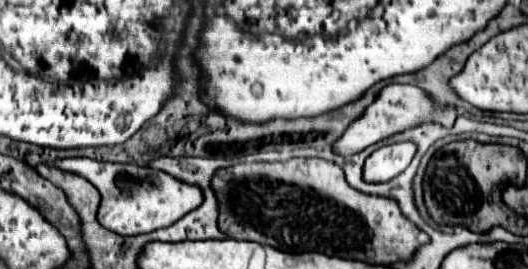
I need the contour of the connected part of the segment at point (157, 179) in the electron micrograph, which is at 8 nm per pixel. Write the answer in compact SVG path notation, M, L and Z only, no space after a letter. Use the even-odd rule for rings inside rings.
M64 158L52 162L50 166L92 180L102 194L98 222L120 236L136 236L166 228L202 202L202 192L198 186L188 186L164 172L156 172L152 168L136 164L108 164L90 158Z

